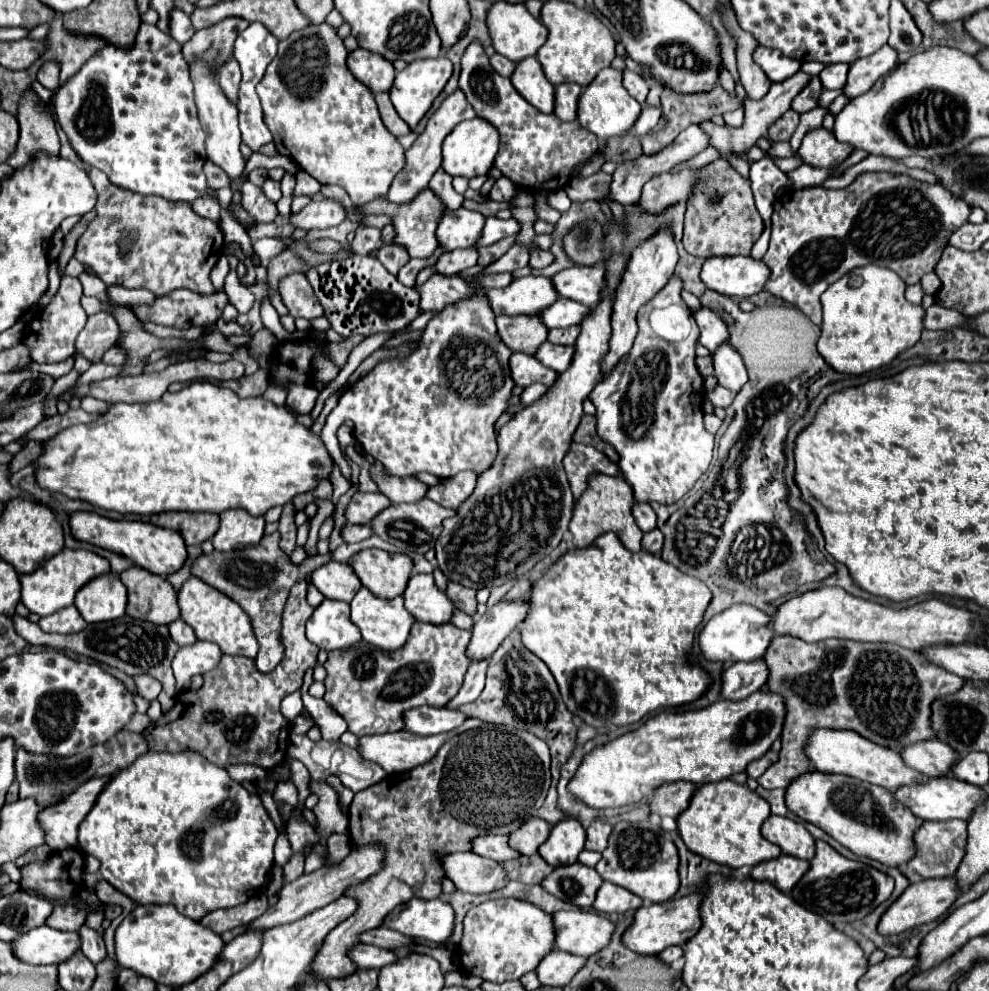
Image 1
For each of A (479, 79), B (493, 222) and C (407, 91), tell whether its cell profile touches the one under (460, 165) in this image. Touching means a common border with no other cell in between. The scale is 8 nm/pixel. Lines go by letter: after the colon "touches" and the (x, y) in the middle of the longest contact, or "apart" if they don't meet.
A: touches (498, 133)
B: apart
C: apart

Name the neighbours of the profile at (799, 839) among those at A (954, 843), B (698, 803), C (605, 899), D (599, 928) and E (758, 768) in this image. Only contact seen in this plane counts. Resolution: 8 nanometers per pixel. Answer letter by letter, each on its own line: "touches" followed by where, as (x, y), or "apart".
A: apart
B: touches (768, 839)
C: apart
D: apart
E: apart

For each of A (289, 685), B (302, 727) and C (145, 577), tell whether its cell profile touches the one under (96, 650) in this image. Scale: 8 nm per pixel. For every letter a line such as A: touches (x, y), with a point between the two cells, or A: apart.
A: touches (173, 704)
B: apart
C: touches (150, 621)

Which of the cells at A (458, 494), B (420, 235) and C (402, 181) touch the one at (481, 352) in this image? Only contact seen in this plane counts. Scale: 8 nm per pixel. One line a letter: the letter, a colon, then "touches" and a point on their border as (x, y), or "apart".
A: touches (460, 471)
B: apart
C: apart

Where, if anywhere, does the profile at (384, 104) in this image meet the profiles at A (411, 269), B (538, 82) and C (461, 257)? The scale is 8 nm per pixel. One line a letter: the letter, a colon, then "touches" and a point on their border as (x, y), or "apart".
A: apart
B: apart
C: apart

